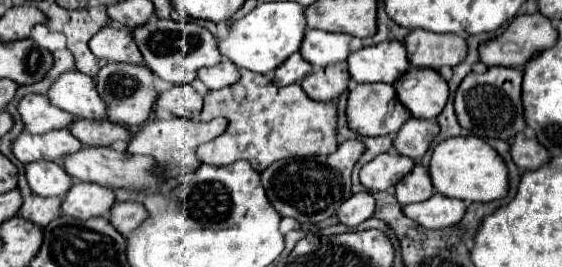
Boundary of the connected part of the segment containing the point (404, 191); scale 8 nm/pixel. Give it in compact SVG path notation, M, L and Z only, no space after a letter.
M416 165L398 185L396 185L396 197L402 205L426 201L434 195L434 185L430 181L430 173L426 167Z

